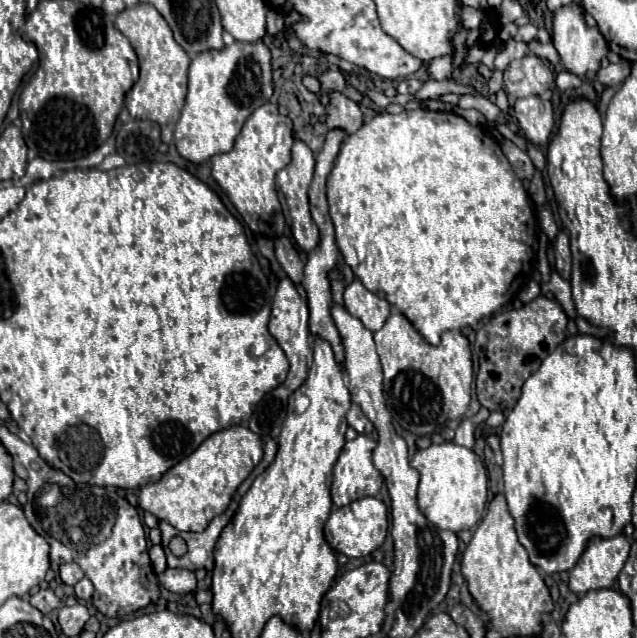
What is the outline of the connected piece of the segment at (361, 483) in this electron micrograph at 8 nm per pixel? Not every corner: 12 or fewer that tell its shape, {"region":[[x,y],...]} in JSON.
{"region":[[376,439],[346,441],[332,479],[332,503],[376,495],[384,483],[372,465]]}

